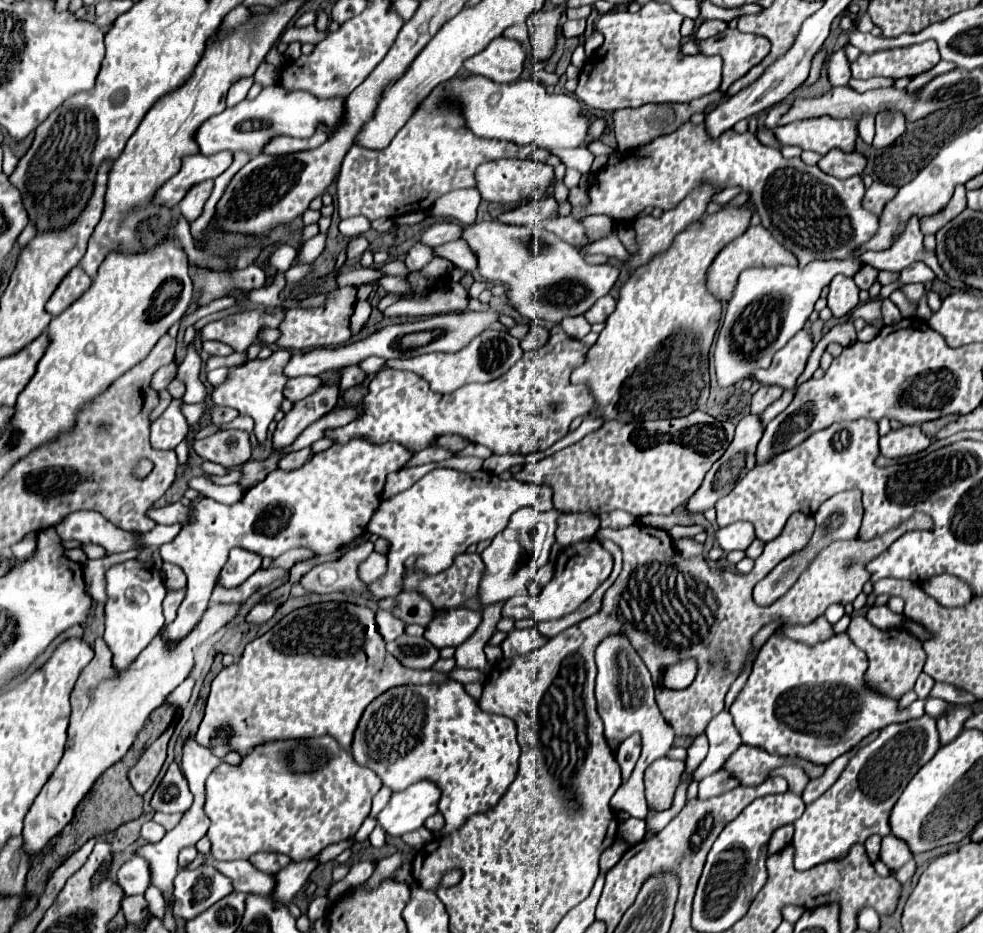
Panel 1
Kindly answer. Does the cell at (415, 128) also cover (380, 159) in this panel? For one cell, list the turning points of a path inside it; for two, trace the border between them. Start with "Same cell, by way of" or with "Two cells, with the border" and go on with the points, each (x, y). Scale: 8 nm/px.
Same cell, by way of (405, 151)

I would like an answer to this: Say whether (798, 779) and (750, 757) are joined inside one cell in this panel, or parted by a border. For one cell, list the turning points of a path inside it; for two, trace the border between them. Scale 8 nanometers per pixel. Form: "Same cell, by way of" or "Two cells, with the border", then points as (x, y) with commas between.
Two cells, with the border (768, 777), (769, 772), (779, 766), (798, 764), (805, 769), (810, 779)

